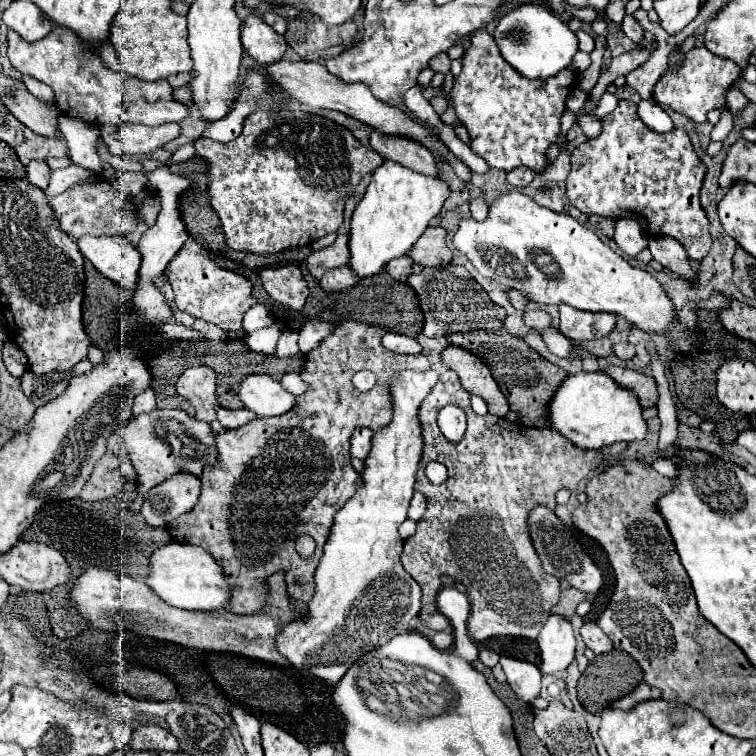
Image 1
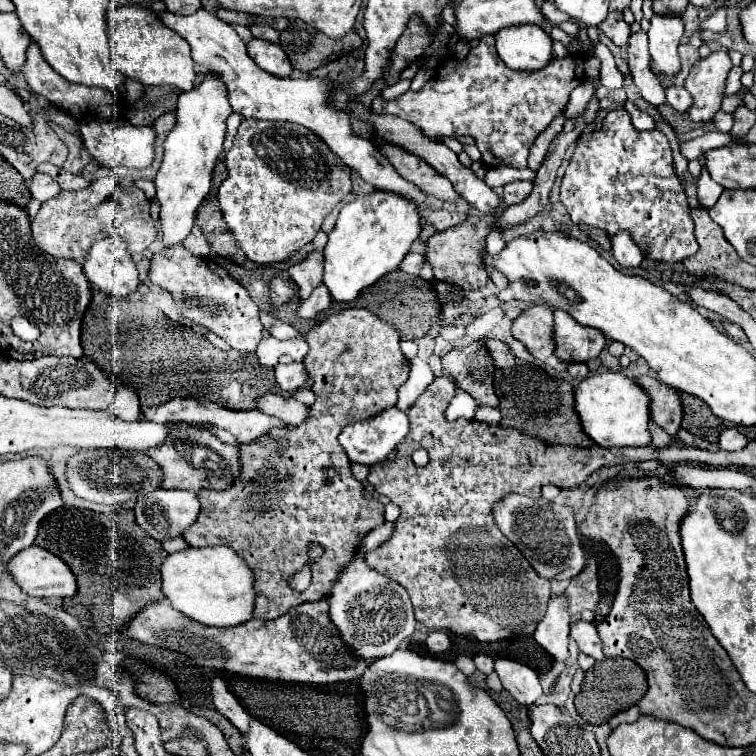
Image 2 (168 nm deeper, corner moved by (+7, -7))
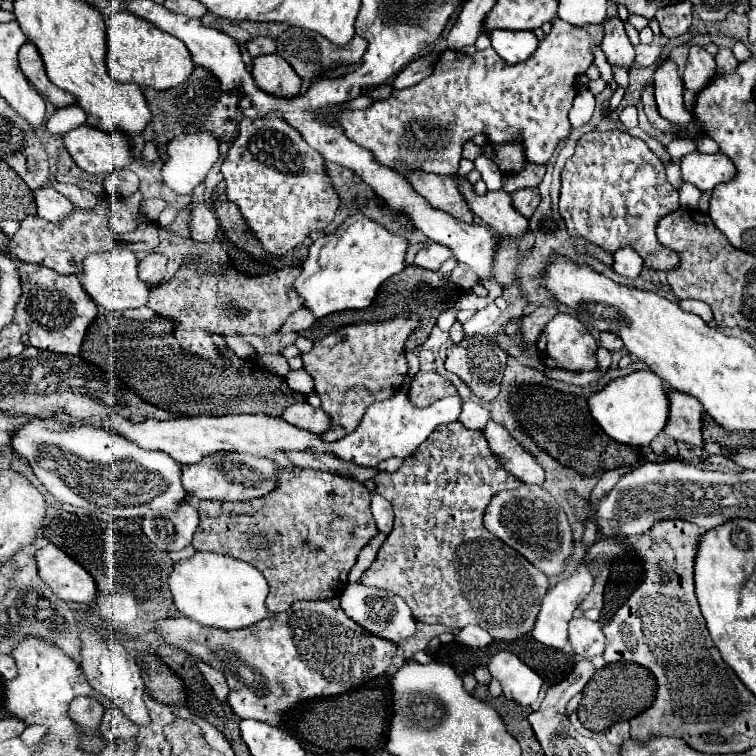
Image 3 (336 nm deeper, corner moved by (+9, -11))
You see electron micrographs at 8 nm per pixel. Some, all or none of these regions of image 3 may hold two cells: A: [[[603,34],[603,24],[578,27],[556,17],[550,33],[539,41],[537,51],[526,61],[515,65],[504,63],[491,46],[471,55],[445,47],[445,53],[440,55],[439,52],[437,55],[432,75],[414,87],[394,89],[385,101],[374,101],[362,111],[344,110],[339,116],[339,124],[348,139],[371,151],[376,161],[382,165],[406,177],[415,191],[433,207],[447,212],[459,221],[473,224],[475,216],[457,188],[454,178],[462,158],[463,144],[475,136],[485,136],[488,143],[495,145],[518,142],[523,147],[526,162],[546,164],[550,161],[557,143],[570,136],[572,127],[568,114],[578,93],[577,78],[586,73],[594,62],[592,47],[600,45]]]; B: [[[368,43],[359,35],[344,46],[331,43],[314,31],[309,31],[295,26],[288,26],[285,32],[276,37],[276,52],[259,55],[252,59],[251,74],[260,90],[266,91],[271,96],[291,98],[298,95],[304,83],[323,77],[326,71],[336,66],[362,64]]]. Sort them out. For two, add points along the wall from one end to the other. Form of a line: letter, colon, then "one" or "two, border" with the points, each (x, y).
A: two, border (406, 176), (410, 171), (414, 170), (424, 170), (453, 176)
B: two, border (276, 52), (294, 70), (303, 83)

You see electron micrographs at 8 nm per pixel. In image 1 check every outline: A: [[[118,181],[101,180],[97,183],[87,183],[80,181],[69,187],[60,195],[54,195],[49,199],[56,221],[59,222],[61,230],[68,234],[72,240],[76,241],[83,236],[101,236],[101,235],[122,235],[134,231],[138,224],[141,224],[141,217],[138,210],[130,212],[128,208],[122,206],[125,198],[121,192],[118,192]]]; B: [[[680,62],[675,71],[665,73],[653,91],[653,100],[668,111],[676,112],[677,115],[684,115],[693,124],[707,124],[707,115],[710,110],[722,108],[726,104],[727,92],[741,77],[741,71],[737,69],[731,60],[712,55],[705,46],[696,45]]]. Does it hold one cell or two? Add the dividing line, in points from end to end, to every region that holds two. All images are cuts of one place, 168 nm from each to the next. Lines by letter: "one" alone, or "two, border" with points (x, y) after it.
A: one
B: one

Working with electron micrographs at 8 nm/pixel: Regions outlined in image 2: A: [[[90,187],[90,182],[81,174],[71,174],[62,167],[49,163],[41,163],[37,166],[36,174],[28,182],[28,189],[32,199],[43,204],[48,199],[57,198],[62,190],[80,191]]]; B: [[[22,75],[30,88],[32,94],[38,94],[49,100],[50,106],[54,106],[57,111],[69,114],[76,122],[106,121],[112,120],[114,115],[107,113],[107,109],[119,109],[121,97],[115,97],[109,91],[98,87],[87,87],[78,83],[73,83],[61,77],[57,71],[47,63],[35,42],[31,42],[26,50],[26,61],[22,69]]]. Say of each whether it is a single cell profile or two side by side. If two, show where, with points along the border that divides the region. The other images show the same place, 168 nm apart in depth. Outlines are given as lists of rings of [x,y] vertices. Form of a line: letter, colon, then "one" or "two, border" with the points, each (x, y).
A: two, border (36, 172), (48, 174), (62, 189)
B: one

